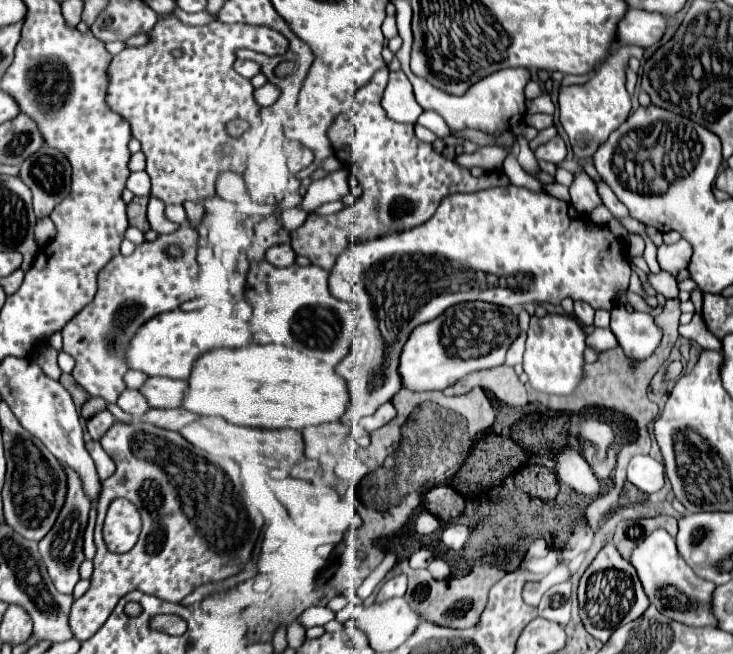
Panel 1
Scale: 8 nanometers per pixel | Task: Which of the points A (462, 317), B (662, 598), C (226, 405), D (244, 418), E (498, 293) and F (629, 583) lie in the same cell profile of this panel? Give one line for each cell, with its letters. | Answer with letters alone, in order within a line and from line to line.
A
B
C D
E
F

